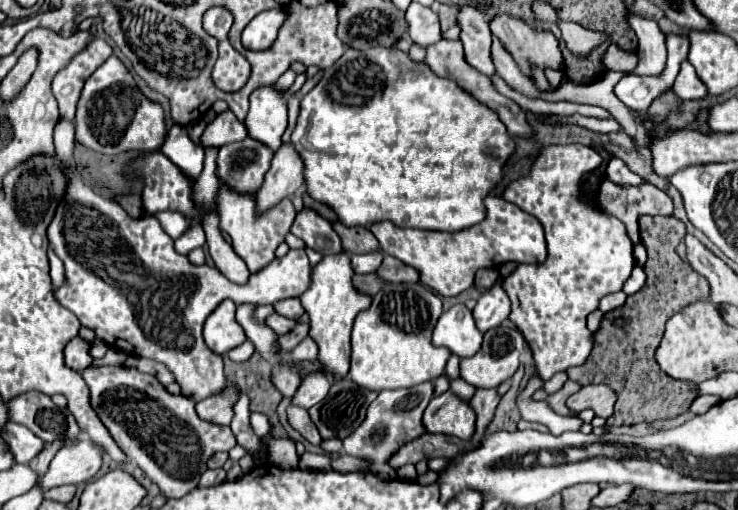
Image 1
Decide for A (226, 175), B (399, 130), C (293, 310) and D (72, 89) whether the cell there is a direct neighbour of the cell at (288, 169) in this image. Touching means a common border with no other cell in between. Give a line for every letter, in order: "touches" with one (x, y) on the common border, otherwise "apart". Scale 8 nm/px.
A: touches (265, 173)
B: touches (301, 158)
C: apart
D: apart

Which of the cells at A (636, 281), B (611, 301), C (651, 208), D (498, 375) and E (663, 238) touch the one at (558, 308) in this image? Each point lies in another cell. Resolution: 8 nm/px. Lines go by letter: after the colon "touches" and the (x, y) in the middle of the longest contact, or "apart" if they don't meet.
A: touches (627, 277)
B: touches (605, 295)
C: touches (620, 221)
D: touches (522, 335)
E: touches (587, 357)

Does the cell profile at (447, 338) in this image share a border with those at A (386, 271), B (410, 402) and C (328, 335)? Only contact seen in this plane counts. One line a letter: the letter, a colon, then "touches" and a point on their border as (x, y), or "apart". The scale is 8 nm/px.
A: apart
B: apart
C: apart

